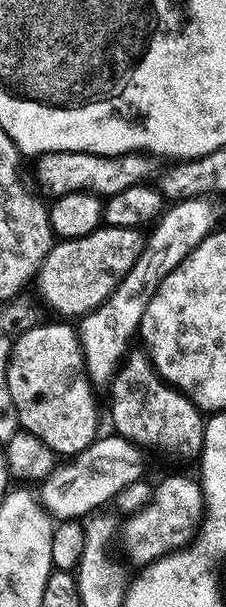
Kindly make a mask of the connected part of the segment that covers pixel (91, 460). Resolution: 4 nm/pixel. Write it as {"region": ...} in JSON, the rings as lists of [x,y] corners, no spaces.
{"region":[[[109,433],[106,439],[98,437],[87,449],[58,462],[53,471],[40,481],[39,502],[57,521],[92,516],[96,507],[104,503],[112,504],[125,486],[142,478],[141,455],[142,448],[135,443],[128,443],[121,435]]]}

